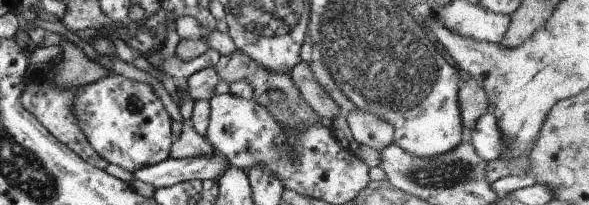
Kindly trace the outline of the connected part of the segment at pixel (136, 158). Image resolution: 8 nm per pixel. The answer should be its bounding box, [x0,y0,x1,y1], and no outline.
[70,74,173,173]

